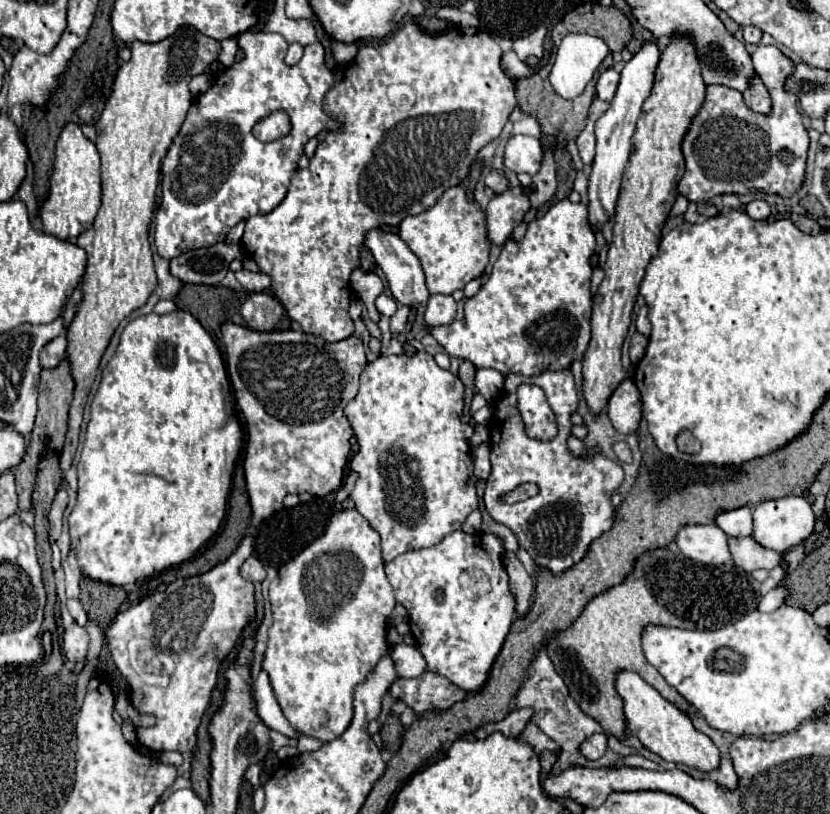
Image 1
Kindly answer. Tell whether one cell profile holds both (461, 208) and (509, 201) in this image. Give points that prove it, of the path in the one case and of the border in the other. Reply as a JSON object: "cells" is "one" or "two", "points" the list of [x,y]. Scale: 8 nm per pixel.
{"cells":"two","points":[[485,213],[485,227],[487,230],[487,237],[492,246]]}

